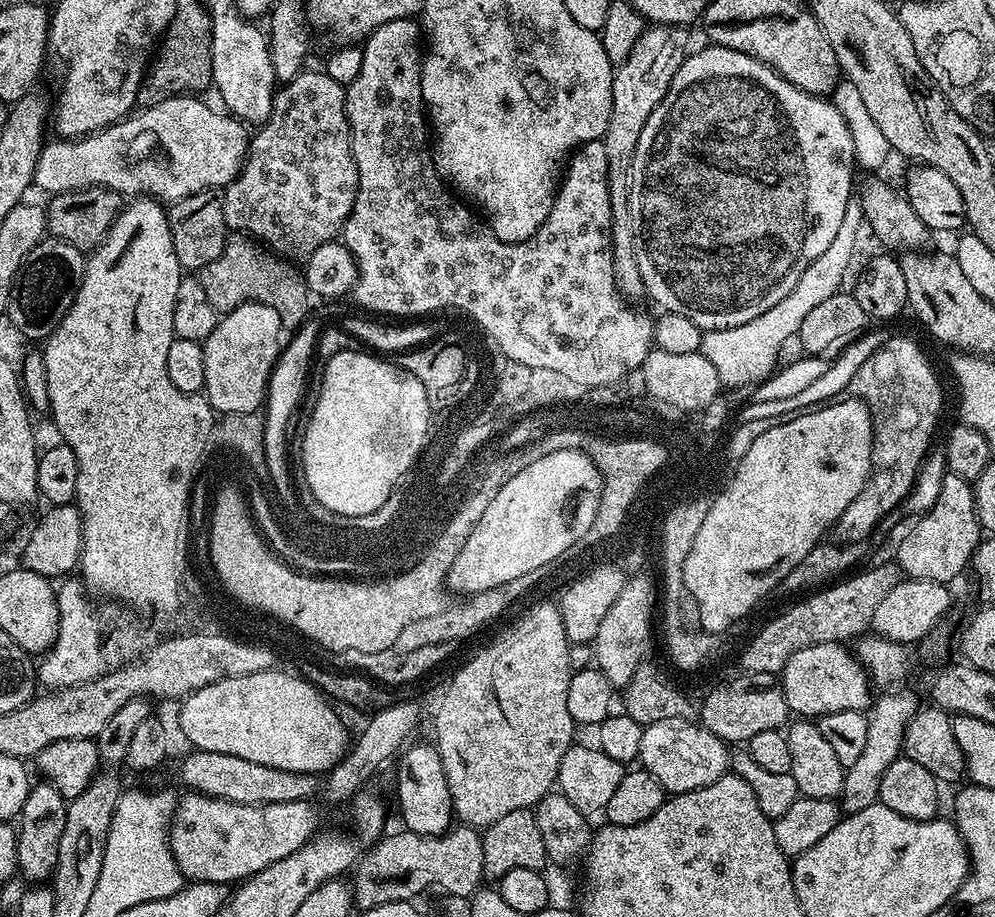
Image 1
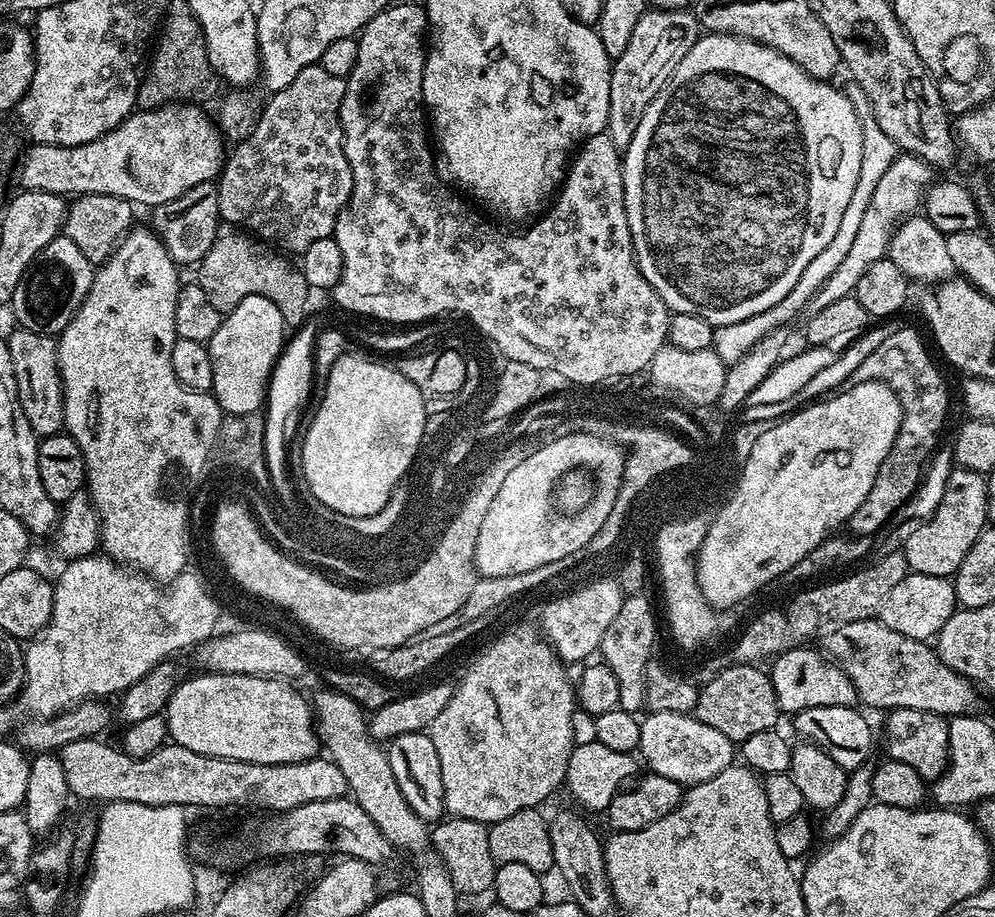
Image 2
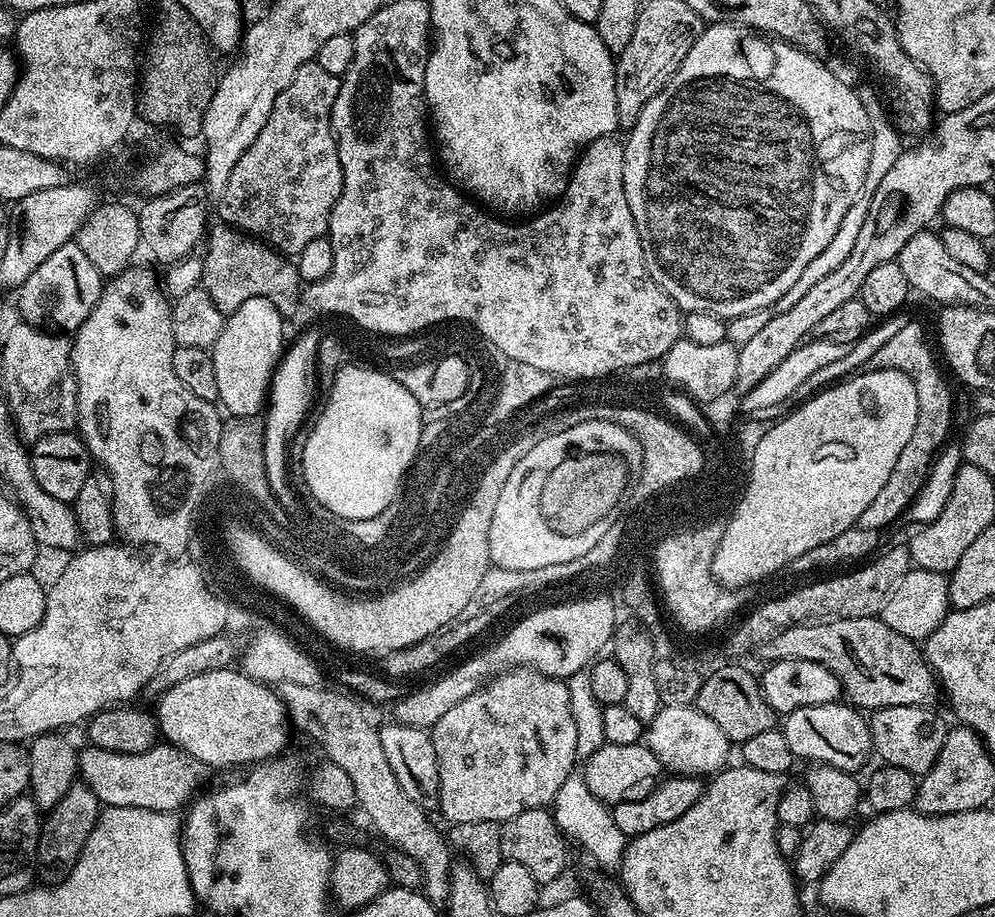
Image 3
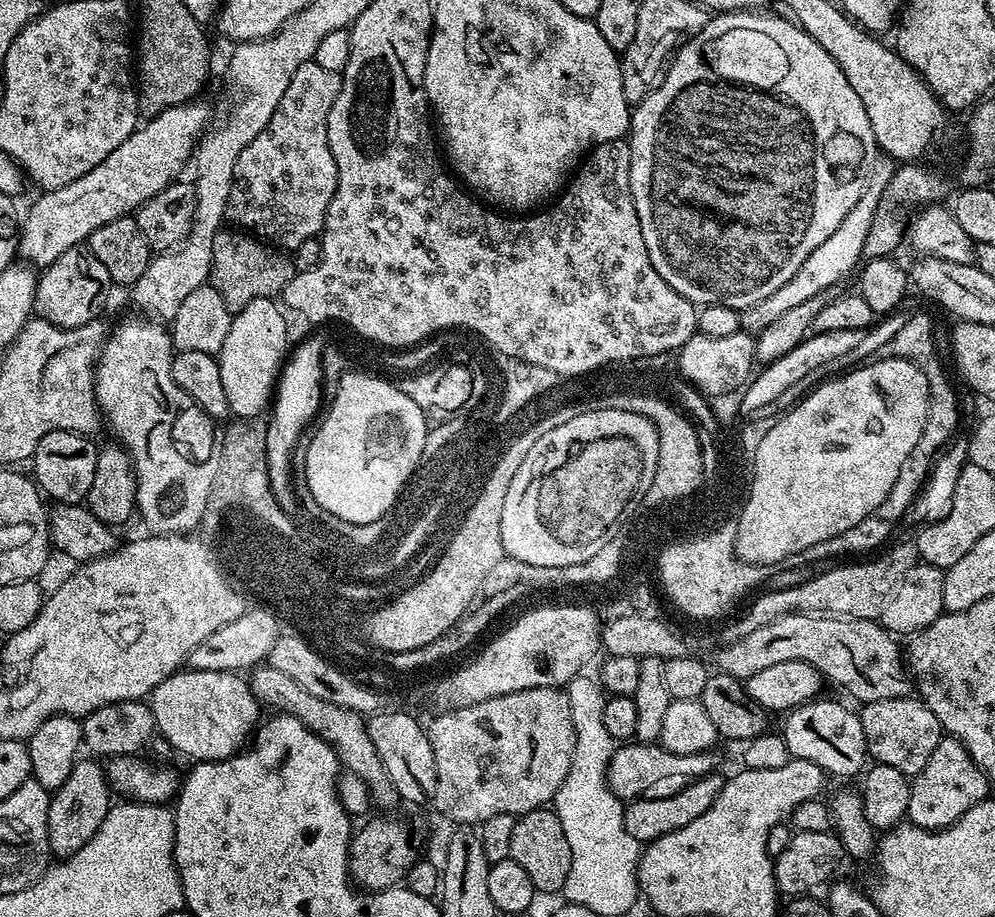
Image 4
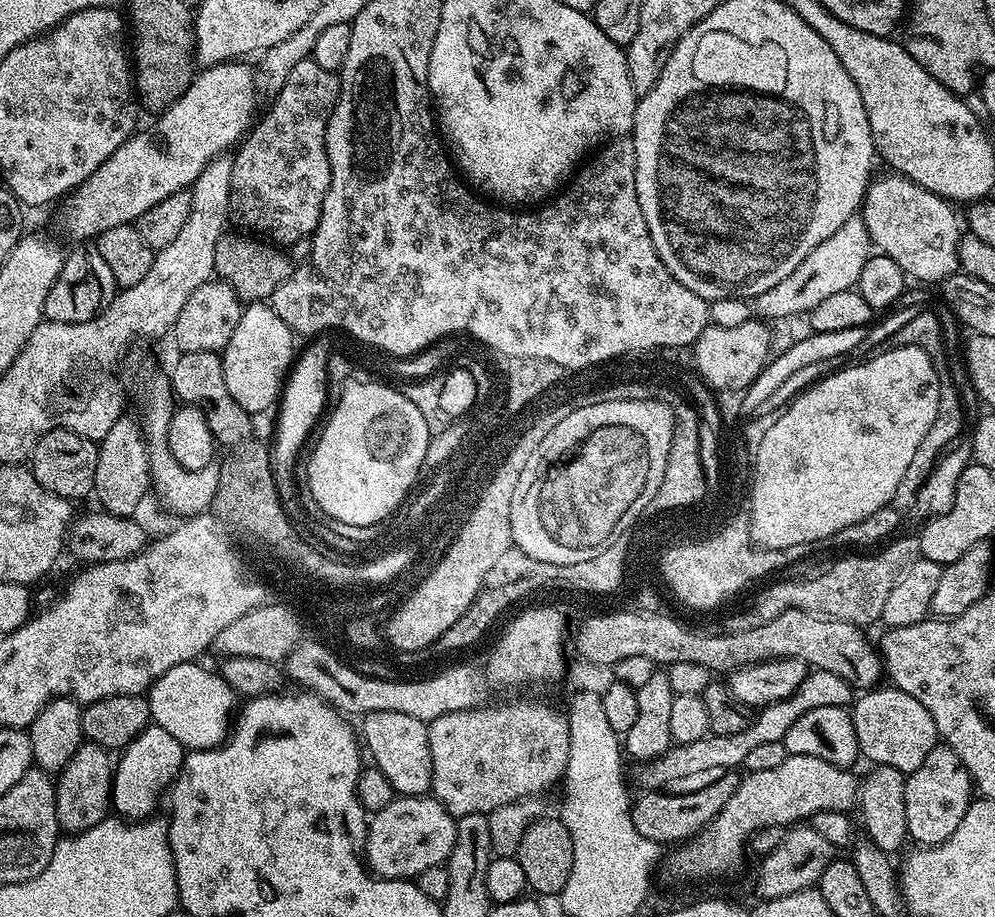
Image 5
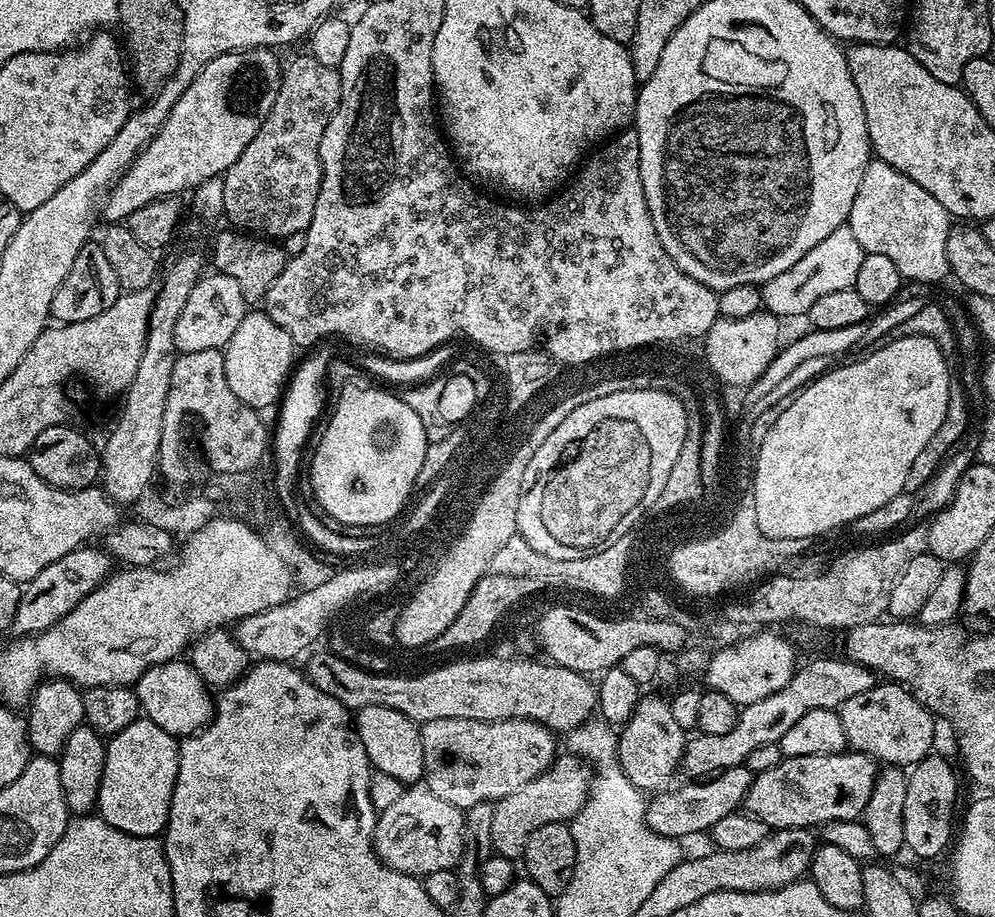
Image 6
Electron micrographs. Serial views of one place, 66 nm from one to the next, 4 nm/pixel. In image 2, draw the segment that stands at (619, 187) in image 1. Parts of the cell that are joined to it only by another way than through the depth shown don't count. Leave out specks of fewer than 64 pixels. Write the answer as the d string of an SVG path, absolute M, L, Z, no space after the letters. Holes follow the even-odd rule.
M647 9L634 26L626 51L615 57L610 78L610 101L606 131L616 148L628 148L647 106L668 84L678 63L696 45L700 27L687 9Z

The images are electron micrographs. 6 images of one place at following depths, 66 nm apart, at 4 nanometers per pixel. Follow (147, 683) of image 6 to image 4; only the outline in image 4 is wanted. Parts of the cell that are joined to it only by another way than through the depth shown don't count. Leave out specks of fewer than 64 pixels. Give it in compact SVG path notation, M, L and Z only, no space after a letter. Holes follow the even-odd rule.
M177 670L172 675L167 676L152 691L150 703L152 713L156 719L157 733L166 741L169 749L176 751L177 748L182 755L193 756L191 759L196 762L202 760L225 760L235 756L253 739L254 733L262 720L260 701L256 699L256 696L250 690L247 679L235 671Z

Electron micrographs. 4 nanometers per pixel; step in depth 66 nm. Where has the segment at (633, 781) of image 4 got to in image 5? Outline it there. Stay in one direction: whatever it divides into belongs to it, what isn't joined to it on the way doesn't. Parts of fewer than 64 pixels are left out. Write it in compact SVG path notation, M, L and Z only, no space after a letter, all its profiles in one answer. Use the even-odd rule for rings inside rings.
M814 668L809 671L808 677L802 682L802 686L798 686L798 690L794 690L794 694L790 694L790 698L779 700L773 704L759 709L755 713L754 719L749 722L745 728L738 730L738 734L726 734L725 736L717 736L709 734L698 738L698 742L690 742L689 744L676 744L668 749L662 756L656 757L654 760L646 760L635 765L636 780L641 784L644 792L658 792L661 790L671 789L675 780L692 780L695 776L707 777L709 774L719 773L721 770L736 770L741 767L746 758L746 754L750 754L750 750L754 750L754 746L763 746L770 742L784 741L786 738L786 730L790 730L790 726L794 726L794 722L798 722L798 718L802 718L802 714L810 714L810 710L818 710L818 706L838 706L839 708L851 705L854 699L854 688L846 682L846 678L838 678L838 674L832 674L830 670L822 670Z

